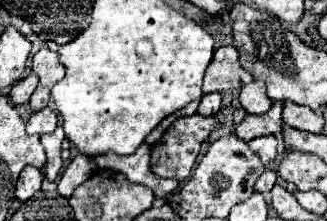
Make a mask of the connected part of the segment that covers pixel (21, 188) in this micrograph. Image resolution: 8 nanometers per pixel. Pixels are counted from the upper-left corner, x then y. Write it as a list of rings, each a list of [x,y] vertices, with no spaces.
[[[26,166],[18,178],[18,184],[16,184],[16,198],[20,202],[26,202],[34,196],[34,192],[40,190],[40,184],[44,180],[44,174],[42,170],[34,168],[34,166]]]

